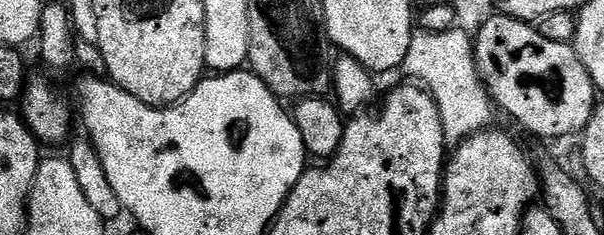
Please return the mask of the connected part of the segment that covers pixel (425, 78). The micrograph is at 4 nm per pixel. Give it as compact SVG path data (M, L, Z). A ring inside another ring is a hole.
M462 29L416 30L408 56L401 67L403 71L407 70L412 75L408 76L416 84L426 87L428 93L437 101L448 144L458 145L478 131L486 131L492 126L493 104L483 80L479 77L479 70L475 64L475 45L470 34L467 36Z

